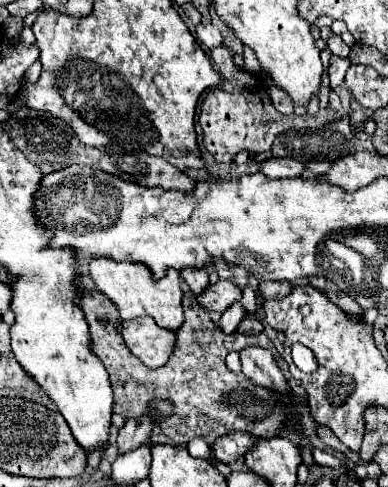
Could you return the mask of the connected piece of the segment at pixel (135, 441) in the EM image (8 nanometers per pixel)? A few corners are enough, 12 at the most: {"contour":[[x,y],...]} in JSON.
{"contour":[[131,418],[119,430],[119,454],[139,448],[151,432],[151,418]]}

